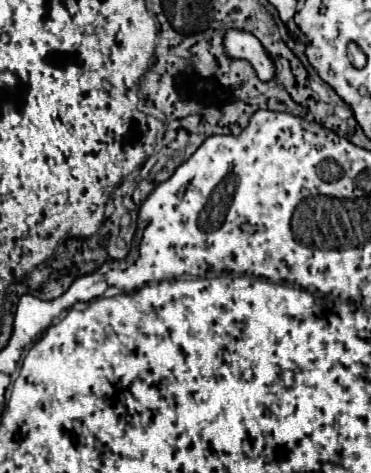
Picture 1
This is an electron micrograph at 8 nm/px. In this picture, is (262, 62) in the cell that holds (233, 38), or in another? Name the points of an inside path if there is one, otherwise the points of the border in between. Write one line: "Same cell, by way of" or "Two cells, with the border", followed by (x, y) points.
Same cell, by way of (258, 51)

